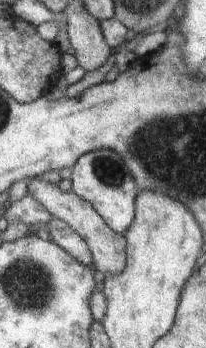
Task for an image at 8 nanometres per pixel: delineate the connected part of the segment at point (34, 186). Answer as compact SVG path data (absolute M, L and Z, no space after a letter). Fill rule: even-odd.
M33 177L28 181L27 194L31 194L37 202L40 202L52 217L66 222L88 244L92 251L94 271L103 272L105 275L119 274L126 265L126 238L122 233L111 230L99 213L83 198L75 192L64 192L58 184L51 184L41 180L41 177Z

